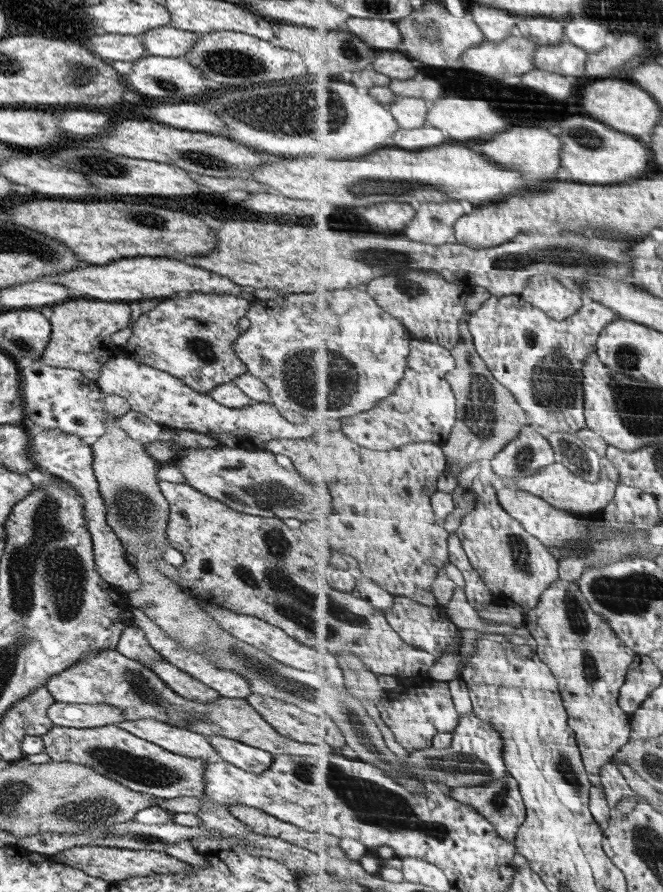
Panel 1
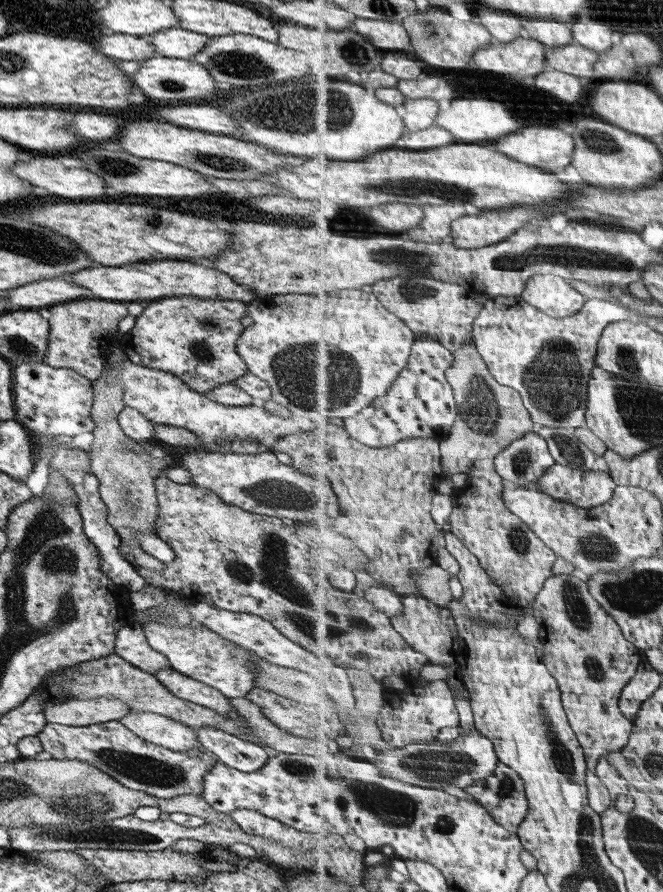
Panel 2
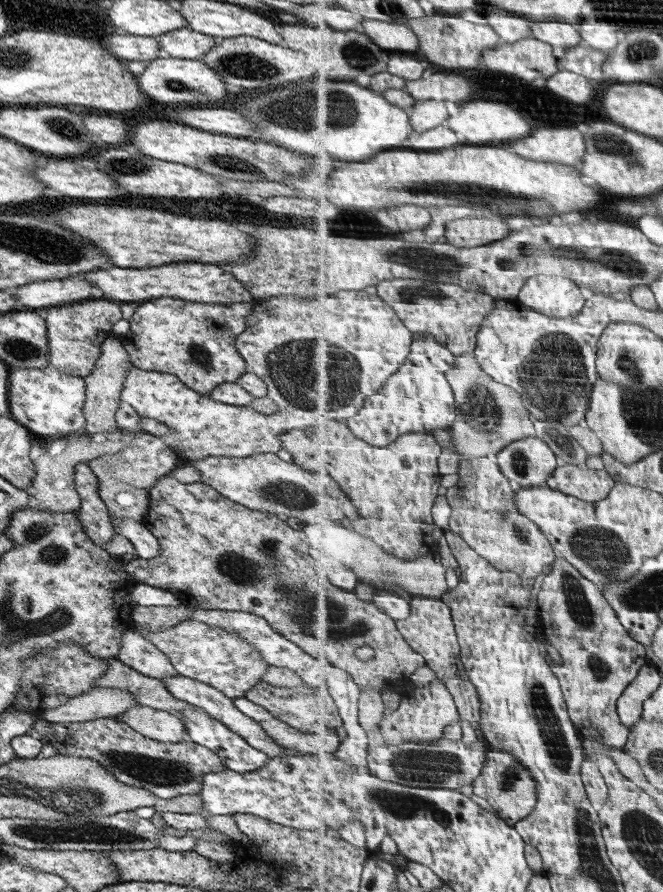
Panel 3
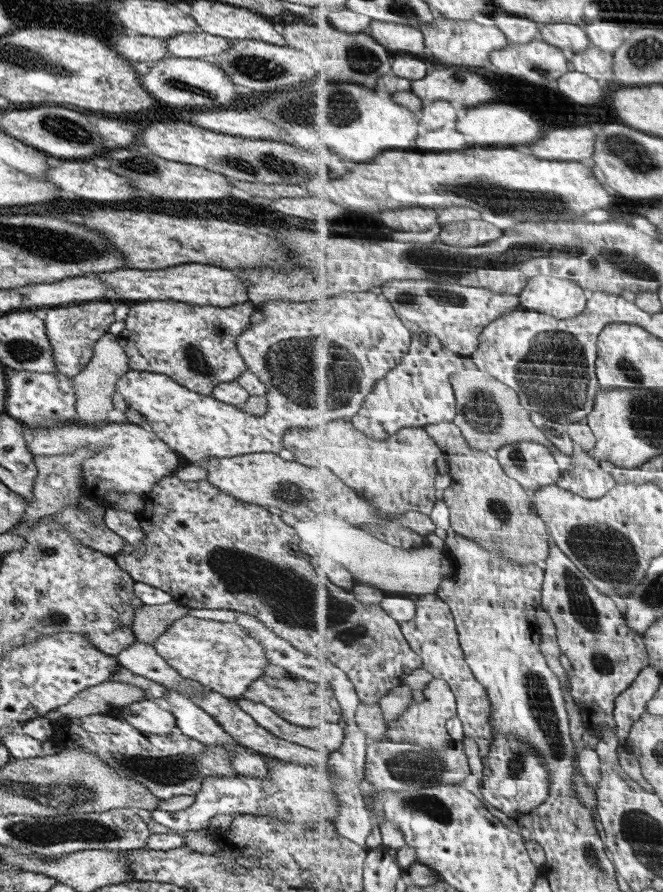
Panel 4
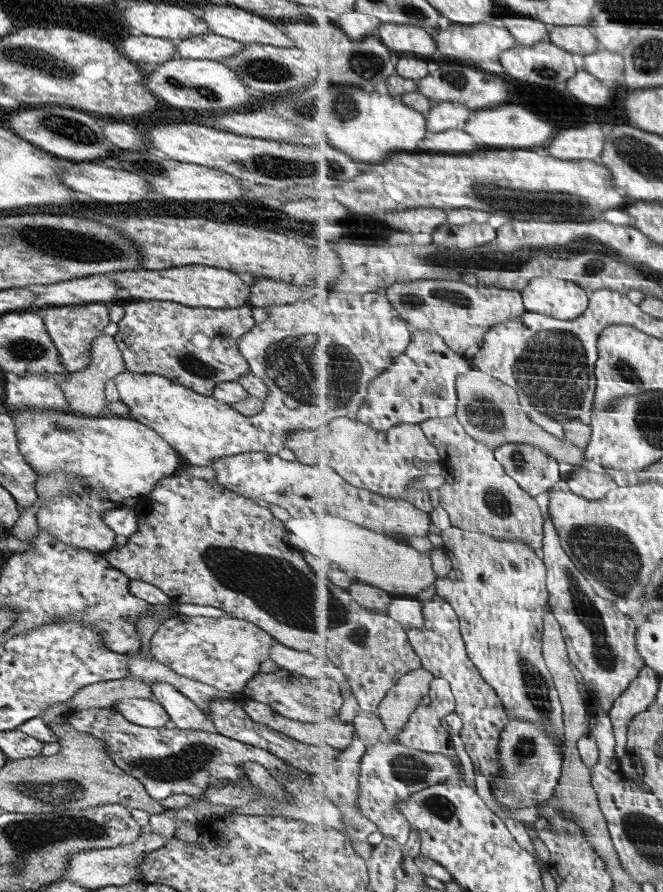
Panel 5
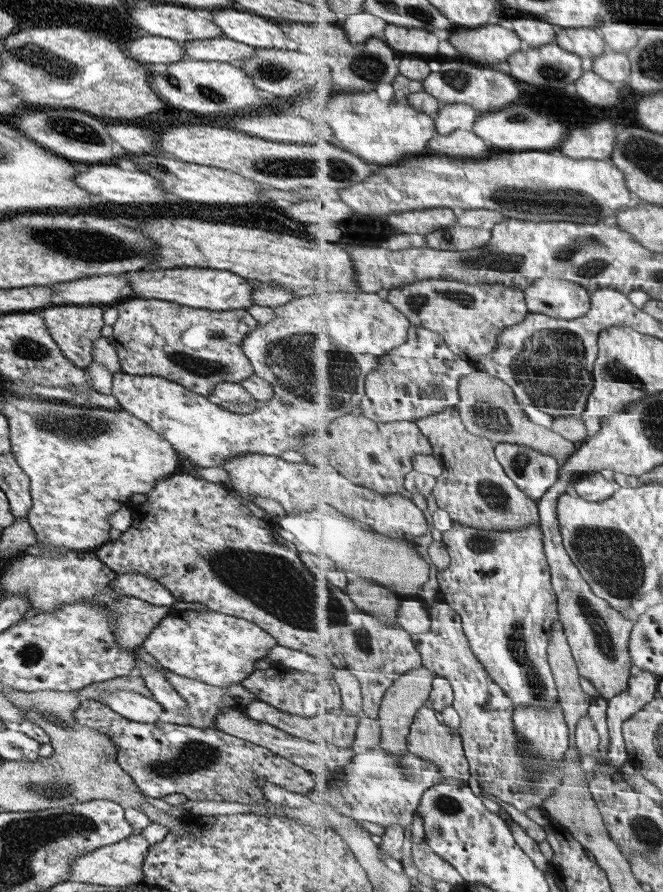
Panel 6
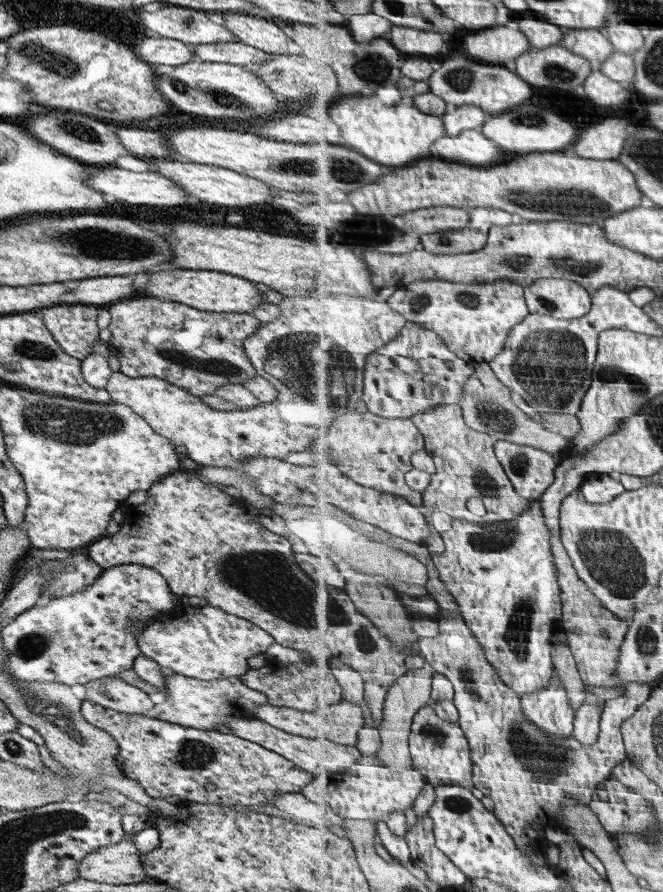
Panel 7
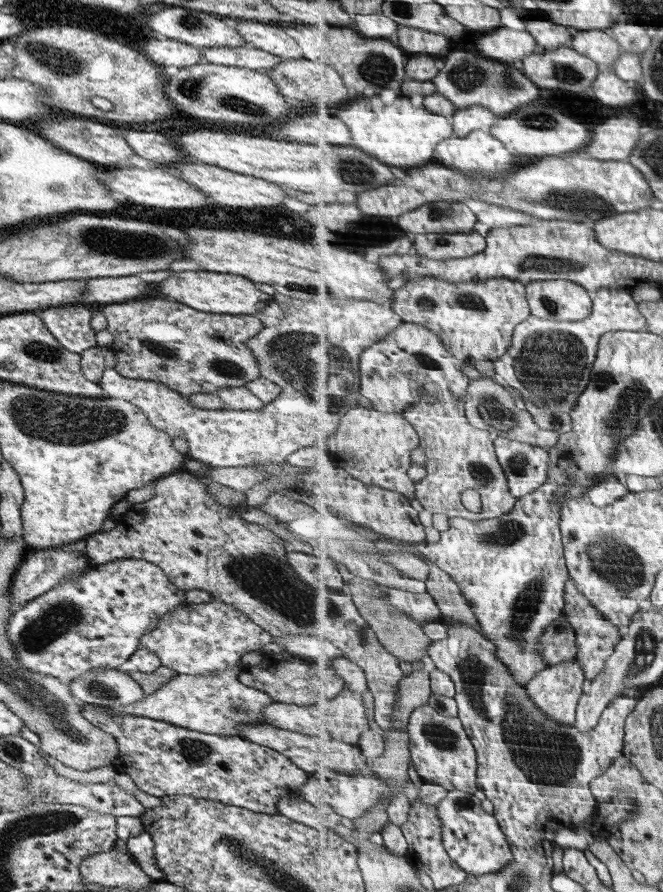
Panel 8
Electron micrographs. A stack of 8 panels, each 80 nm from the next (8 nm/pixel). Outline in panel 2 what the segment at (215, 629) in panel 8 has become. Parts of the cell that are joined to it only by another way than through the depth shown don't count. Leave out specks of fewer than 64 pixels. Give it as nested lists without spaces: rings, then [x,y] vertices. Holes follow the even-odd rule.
[[[147,620],[141,622],[141,628],[149,646],[165,656],[171,669],[216,688],[225,698],[244,697],[255,686],[253,653],[220,637],[207,627],[168,627]]]

